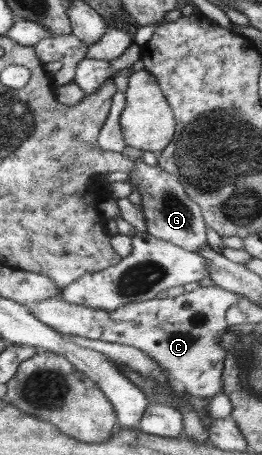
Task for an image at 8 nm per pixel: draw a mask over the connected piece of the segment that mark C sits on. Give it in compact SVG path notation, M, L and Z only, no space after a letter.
M200 285L175 298L137 301L124 304L116 311L105 311L69 302L57 295L35 303L32 314L60 333L137 347L156 360L168 374L169 381L177 384L186 395L213 397L220 391L227 356L220 345L220 336L228 327L225 313L240 299L241 295L217 285Z

